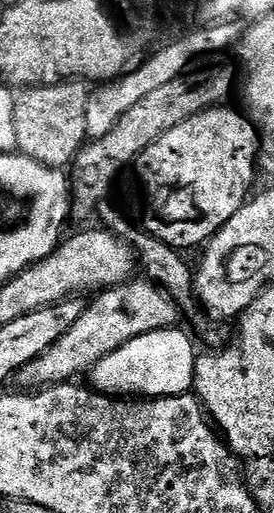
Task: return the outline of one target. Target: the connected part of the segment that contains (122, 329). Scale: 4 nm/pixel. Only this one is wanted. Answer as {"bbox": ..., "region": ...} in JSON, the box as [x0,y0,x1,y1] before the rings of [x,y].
{"bbox":[16,280,180,392],"region":[[[131,280],[121,286],[109,287],[94,298],[83,309],[80,320],[52,344],[39,358],[32,360],[24,368],[20,368],[16,375],[21,389],[26,392],[35,388],[45,388],[55,384],[66,384],[77,374],[93,371],[94,365],[104,356],[116,352],[124,344],[144,336],[148,332],[169,330],[177,327],[180,307],[169,296],[164,296],[161,286],[149,281]]]}

